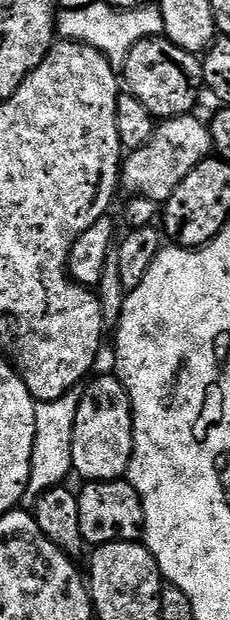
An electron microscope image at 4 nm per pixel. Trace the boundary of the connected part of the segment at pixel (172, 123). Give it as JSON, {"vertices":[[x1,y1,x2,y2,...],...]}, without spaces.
{"vertices":[[188,114,164,119,145,146,130,153,122,161,121,184,124,189,128,188,128,193,148,196,153,202,162,205,171,197,173,190,185,182,189,172,212,155,211,129,197,117]]}

